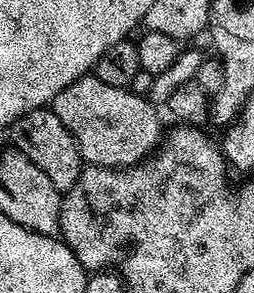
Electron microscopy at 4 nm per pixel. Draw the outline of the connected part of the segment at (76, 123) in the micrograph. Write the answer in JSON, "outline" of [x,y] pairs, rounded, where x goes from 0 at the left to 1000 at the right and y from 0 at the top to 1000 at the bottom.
{"outline":[[[362,253],[319,259],[268,294],[252,294],[252,307],[220,321],[205,365],[220,403],[236,403],[236,416],[268,430],[283,471],[299,471],[299,498],[327,549],[374,573],[504,573],[516,560],[543,556],[602,515],[646,444],[634,416],[622,413],[626,372],[594,355],[579,331],[539,328],[508,300],[425,294],[425,280],[394,280],[394,266]]]}

